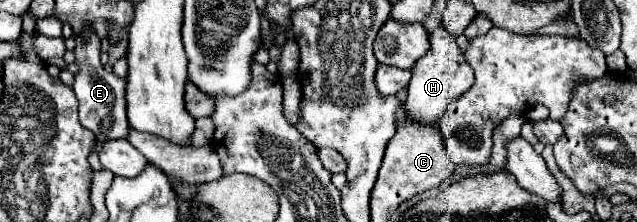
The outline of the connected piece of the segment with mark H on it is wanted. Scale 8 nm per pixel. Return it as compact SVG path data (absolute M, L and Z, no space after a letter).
M439 24L439 28L429 36L429 42L431 42L429 52L423 58L419 58L417 64L413 66L413 78L409 82L409 96L405 108L411 118L421 120L425 124L435 124L443 116L447 106L471 88L473 72L471 66L465 62L463 52L455 42L455 36L447 32L443 24Z

